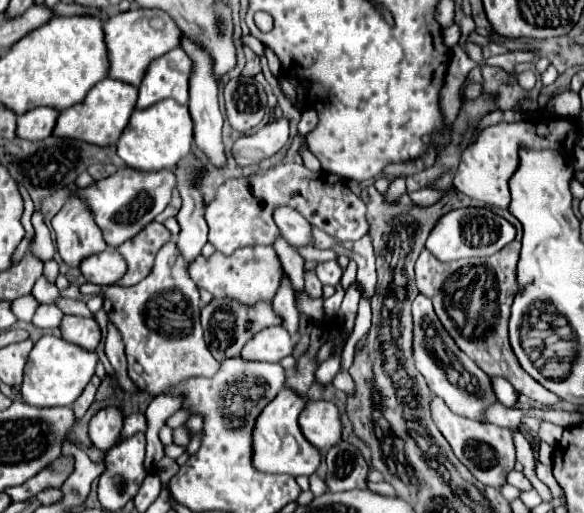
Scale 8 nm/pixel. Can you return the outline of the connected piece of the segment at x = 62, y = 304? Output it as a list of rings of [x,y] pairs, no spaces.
[[[60,297],[56,305],[58,305],[64,313],[68,313],[68,315],[94,317],[94,313],[90,313],[90,311],[88,311],[88,307],[86,307],[86,303],[82,303],[82,301],[74,301],[74,299],[64,299],[64,297]]]

